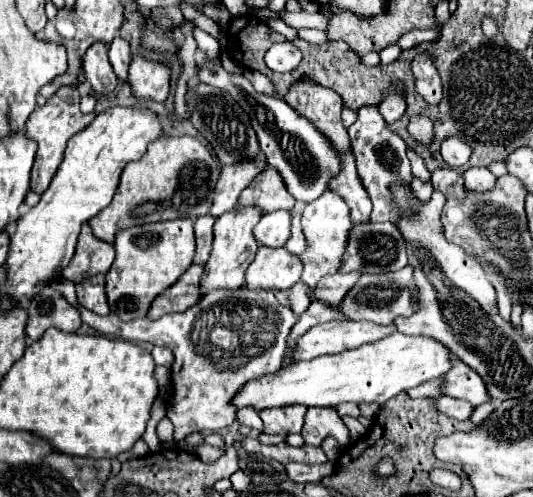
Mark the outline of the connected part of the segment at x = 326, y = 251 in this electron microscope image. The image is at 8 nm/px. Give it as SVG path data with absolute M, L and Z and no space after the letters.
M326 191L324 195L320 195L316 201L306 203L304 205L304 213L302 213L302 229L304 235L308 239L308 249L304 251L304 255L300 255L302 263L304 263L304 271L302 271L302 281L308 283L310 289L316 287L316 283L328 275L328 273L336 273L340 267L340 259L346 247L346 237L348 231L352 227L350 221L350 211L346 201L334 193L334 191Z

